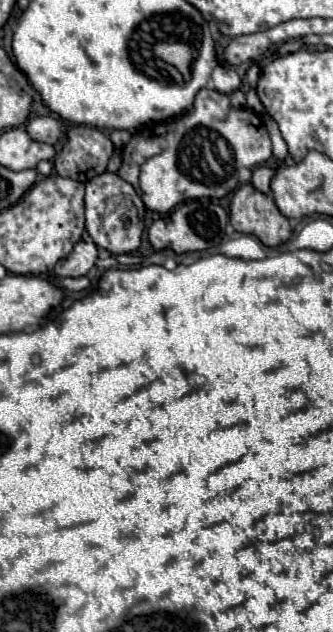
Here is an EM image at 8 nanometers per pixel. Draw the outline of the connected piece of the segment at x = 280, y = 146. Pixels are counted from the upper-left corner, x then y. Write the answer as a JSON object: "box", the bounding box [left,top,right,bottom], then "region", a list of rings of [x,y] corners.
{"box":[267,119,287,161],"region":[[[269,119],[269,123],[267,123],[267,131],[269,131],[271,143],[273,143],[273,155],[275,155],[279,161],[283,161],[283,159],[287,157],[287,143],[285,143],[285,139],[281,137],[281,133],[279,133],[279,129],[277,129],[277,123],[275,123],[273,119]]]}

